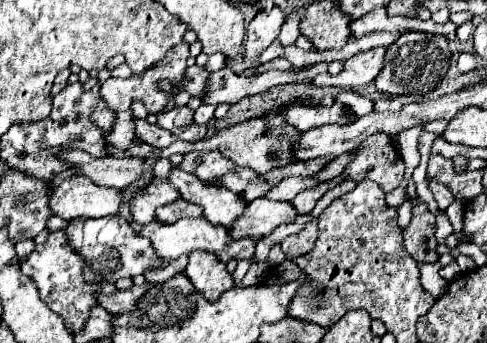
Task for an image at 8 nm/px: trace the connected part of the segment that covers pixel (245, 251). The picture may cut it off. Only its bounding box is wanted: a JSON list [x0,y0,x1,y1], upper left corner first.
[217,239,255,263]

